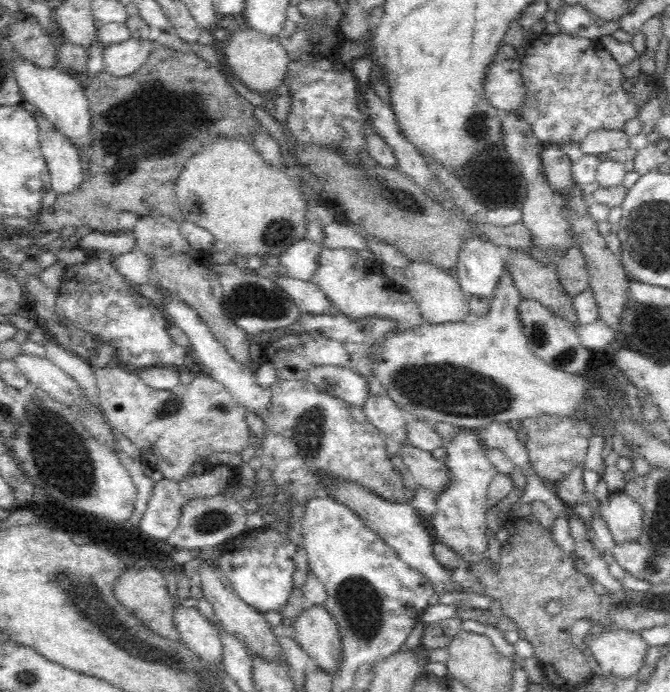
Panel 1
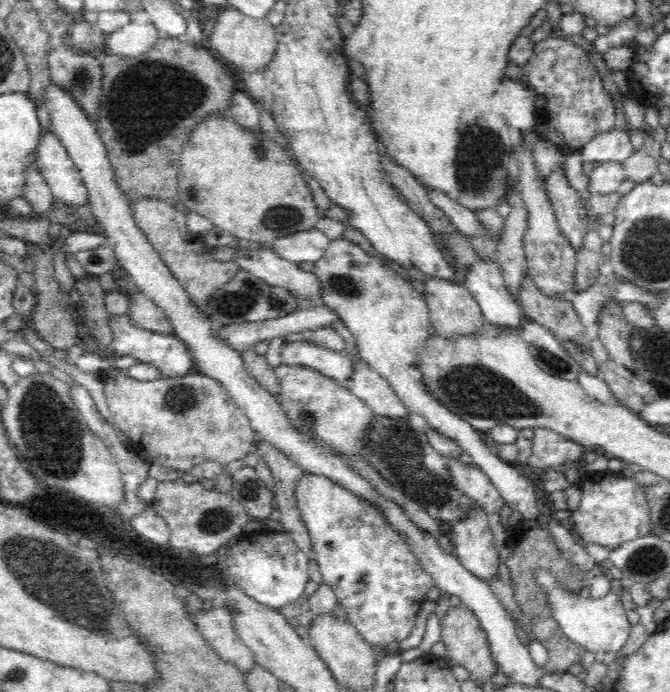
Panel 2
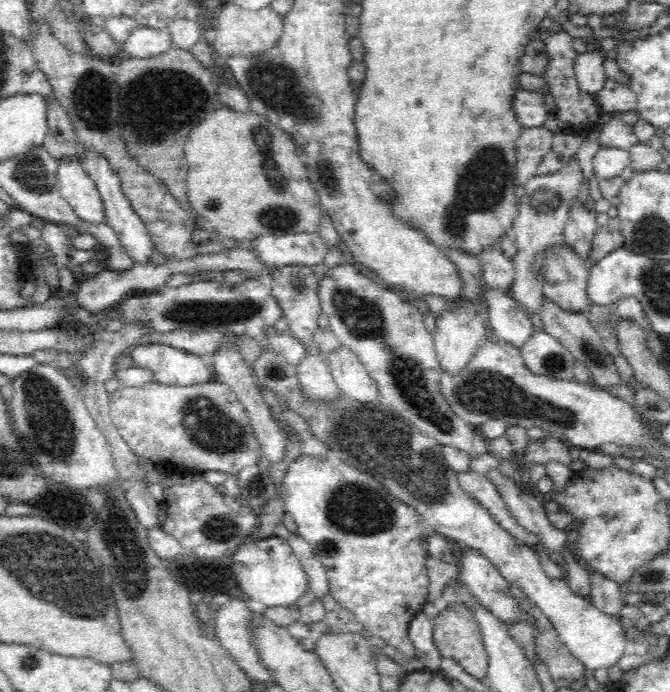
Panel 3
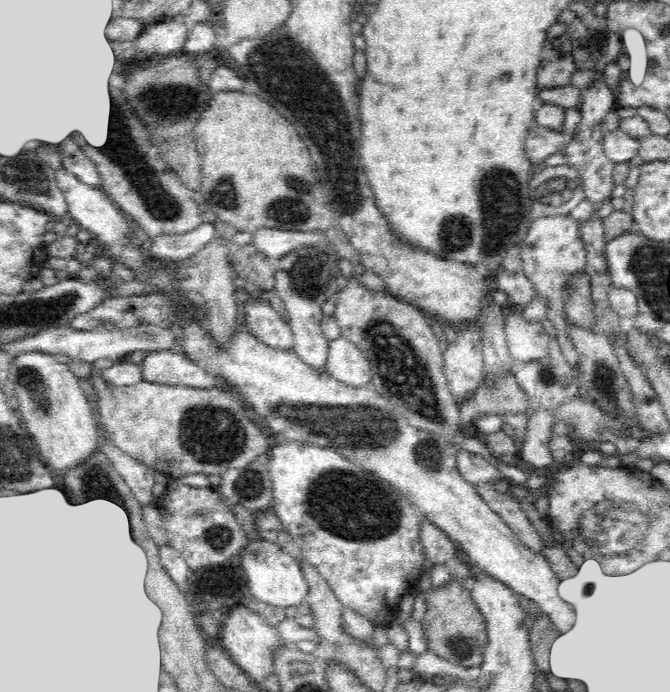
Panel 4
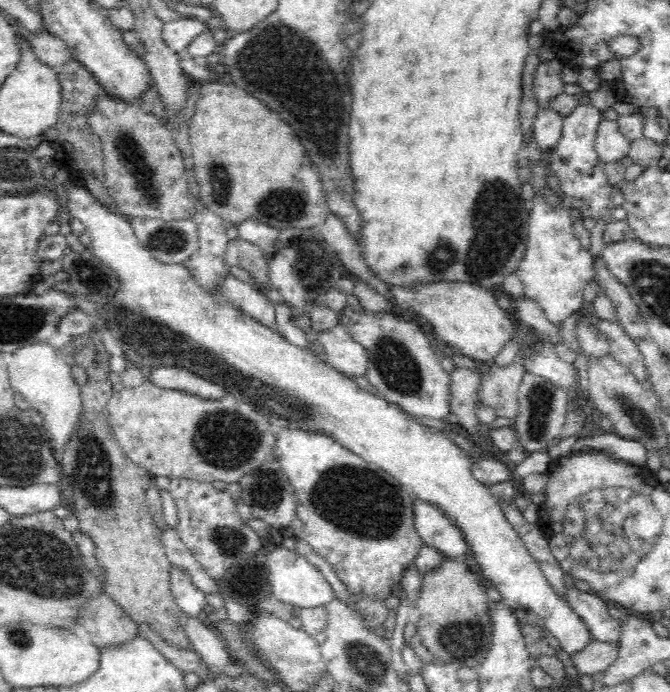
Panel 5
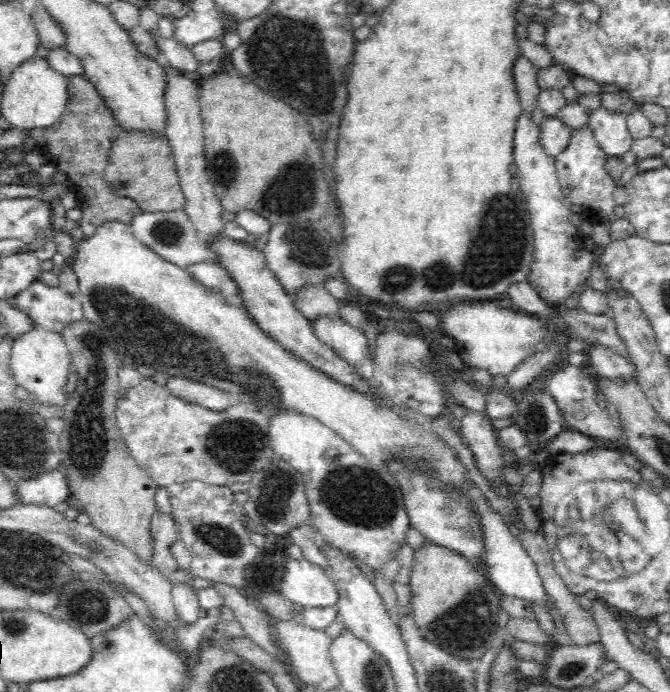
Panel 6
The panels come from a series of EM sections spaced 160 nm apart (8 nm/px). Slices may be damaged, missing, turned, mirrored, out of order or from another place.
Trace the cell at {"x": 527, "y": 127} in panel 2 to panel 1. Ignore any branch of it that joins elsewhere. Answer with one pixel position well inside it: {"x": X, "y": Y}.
{"x": 504, "y": 87}

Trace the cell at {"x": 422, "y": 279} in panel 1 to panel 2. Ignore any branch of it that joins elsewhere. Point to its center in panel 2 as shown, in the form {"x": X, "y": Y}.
{"x": 453, "y": 309}

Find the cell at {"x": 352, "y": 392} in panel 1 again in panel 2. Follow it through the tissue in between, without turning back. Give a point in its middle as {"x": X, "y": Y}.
{"x": 339, "y": 367}

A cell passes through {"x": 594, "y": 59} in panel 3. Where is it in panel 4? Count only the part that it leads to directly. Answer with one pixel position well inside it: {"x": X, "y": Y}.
{"x": 585, "y": 152}

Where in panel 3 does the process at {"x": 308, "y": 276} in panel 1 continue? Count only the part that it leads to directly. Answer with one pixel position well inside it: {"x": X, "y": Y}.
{"x": 307, "y": 250}

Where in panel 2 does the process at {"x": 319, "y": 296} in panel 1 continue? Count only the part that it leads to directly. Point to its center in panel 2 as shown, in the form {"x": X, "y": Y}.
{"x": 264, "y": 263}

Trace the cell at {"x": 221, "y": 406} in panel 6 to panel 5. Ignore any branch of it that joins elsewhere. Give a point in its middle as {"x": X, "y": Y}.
{"x": 177, "y": 378}

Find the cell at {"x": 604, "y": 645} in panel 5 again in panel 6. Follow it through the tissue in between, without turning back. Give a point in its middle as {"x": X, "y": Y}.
{"x": 573, "y": 665}

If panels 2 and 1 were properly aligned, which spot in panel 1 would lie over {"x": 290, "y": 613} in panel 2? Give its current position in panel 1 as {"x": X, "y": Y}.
{"x": 283, "y": 615}

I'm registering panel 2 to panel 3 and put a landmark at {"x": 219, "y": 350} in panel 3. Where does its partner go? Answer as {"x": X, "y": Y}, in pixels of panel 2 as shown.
{"x": 215, "y": 345}

